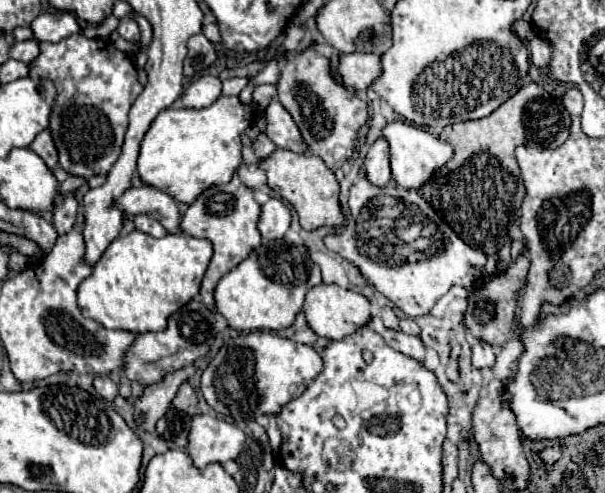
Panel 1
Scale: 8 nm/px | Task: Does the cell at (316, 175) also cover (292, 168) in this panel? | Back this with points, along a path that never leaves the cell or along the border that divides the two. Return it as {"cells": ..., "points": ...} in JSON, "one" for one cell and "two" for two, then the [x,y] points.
{"cells":"one","points":[[303,172]]}

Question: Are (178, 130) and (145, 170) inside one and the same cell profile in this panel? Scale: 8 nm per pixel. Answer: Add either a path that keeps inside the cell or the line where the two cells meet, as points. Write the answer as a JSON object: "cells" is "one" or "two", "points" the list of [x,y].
{"cells":"one","points":[[163,159]]}

